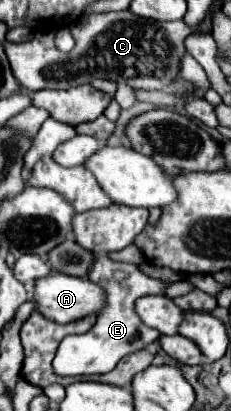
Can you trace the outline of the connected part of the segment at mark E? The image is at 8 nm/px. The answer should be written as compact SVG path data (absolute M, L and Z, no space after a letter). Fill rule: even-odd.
M96 256L94 266L90 266L88 278L96 284L100 284L108 292L108 306L86 334L78 336L66 336L56 352L56 358L52 362L54 372L58 376L84 376L84 374L104 374L116 368L116 364L142 348L146 348L150 342L160 338L160 332L154 328L148 328L138 320L138 314L134 310L136 300L140 296L146 296L150 292L160 292L164 290L166 282L154 280L146 276L136 264L126 264L126 262L114 262L108 256Z

